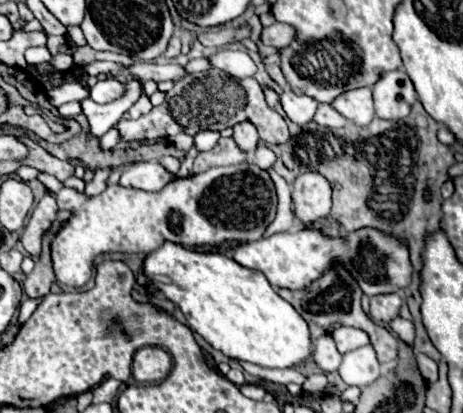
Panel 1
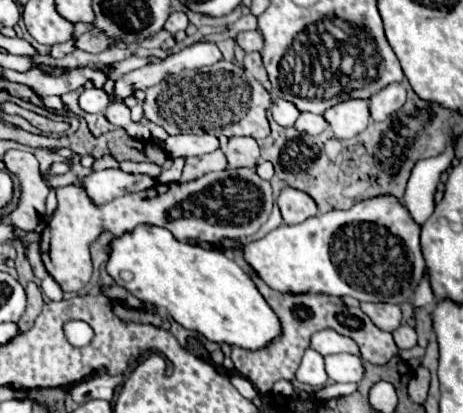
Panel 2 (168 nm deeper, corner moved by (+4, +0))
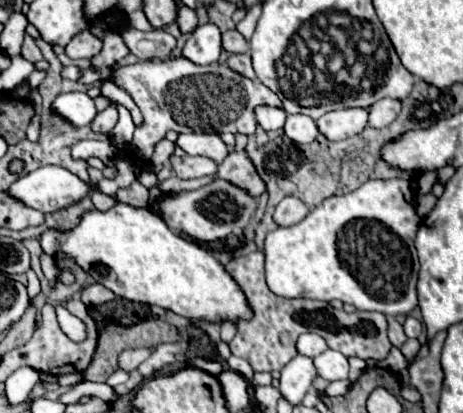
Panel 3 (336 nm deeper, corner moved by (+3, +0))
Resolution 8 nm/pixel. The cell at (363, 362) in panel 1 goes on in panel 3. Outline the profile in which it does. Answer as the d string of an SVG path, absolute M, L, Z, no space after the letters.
M325 350L323 354L315 356L313 358L313 364L315 364L315 370L321 378L325 378L327 382L333 382L333 380L345 380L347 378L347 372L349 372L349 362L347 358L337 352L337 350Z

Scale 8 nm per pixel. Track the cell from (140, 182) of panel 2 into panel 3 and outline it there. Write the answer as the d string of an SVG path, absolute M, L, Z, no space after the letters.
M43 166L43 168L37 168L33 172L19 176L5 192L11 198L23 202L25 206L47 214L47 212L57 212L57 210L81 200L89 192L95 192L95 186L87 186L83 180L79 180L75 174L71 174L69 170L65 170L61 166Z

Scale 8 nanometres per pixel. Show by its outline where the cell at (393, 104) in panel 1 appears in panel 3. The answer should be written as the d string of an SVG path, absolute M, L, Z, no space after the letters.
M393 98L377 100L369 108L369 126L371 128L385 128L399 116L399 112L401 112L401 102L399 100L393 100Z

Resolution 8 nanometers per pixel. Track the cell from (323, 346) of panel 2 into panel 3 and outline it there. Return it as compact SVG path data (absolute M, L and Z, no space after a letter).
M307 332L307 334L301 334L301 336L297 338L297 354L301 354L301 356L315 358L315 356L319 356L323 350L327 350L327 344L325 344L325 340L323 340L321 336L317 336L317 334Z

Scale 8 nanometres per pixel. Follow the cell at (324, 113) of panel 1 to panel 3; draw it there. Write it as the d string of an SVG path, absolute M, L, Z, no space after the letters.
M287 116L287 122L283 126L285 136L291 138L295 144L309 144L317 138L317 126L313 118L309 116Z

